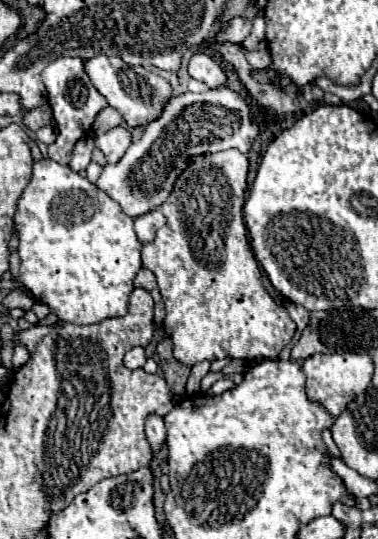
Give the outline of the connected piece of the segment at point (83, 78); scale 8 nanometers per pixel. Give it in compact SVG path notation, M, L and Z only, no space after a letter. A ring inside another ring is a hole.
M58 57L42 71L42 81L48 91L48 101L52 105L54 121L56 121L56 141L48 145L48 155L60 165L68 165L72 157L74 145L90 135L92 123L96 115L108 105L106 99L96 91L90 83L88 75L84 73L84 61L78 57Z

